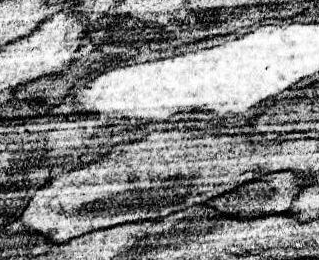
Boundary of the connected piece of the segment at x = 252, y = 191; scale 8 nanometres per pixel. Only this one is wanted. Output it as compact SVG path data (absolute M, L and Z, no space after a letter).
M271 172L271 174L263 174L261 178L247 182L245 186L239 186L237 190L231 190L223 196L217 196L213 200L209 200L207 204L217 208L219 214L229 214L229 216L239 216L239 218L251 218L261 216L261 214L281 214L287 212L289 206L293 204L293 200L297 198L297 194L301 192L301 174L293 174L293 172Z

